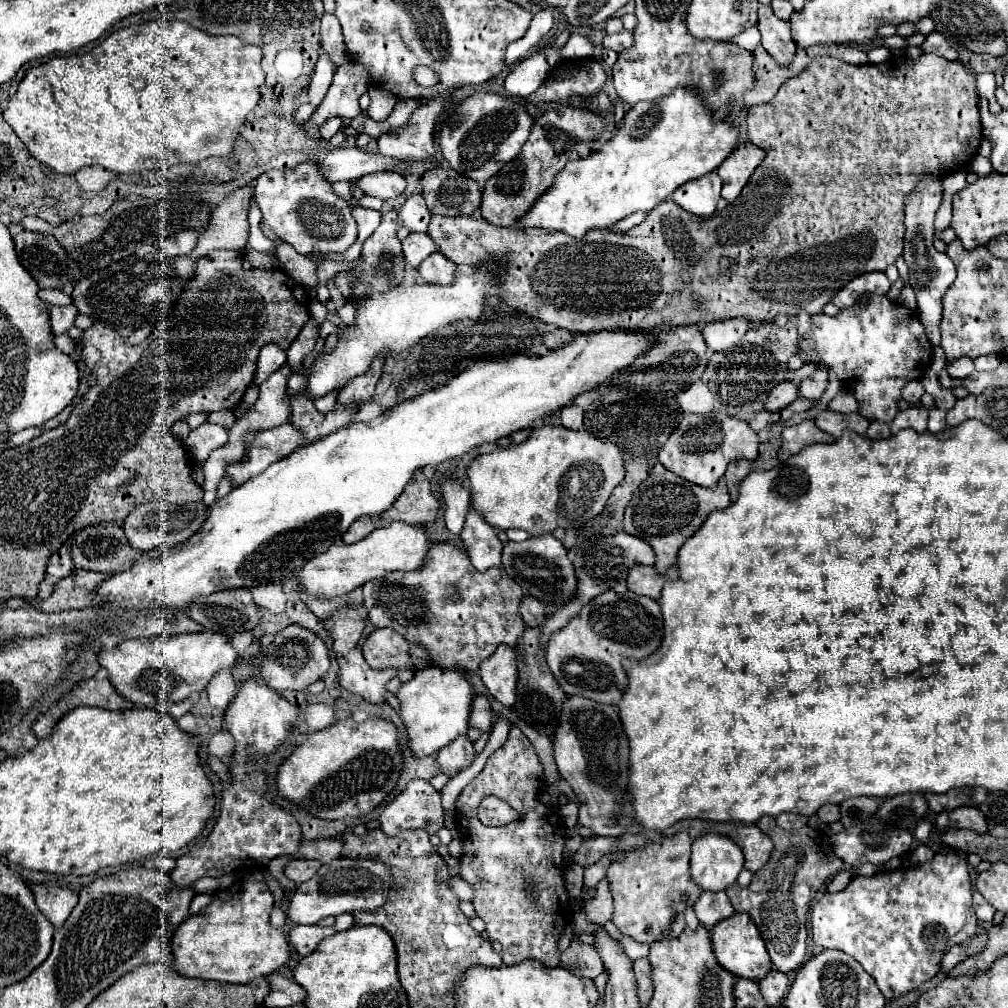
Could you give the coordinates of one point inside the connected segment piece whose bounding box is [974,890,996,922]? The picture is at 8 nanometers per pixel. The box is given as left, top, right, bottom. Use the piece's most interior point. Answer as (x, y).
(984, 911)

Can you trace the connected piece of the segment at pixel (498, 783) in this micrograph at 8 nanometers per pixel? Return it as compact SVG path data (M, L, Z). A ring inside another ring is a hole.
M512 726L508 742L488 758L484 770L456 800L456 816L464 840L460 874L474 886L474 912L484 920L488 940L502 944L502 962L506 966L528 958L546 966L558 966L558 938L572 914L564 892L562 864L566 828L562 818L538 800L542 786L538 776L542 778L542 764L534 746L518 726ZM486 796L498 796L510 808L524 814L506 826L488 828L476 816L480 800ZM528 892L536 892L538 902Z

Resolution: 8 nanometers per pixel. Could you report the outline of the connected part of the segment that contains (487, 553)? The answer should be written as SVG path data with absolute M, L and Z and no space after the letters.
M470 510L466 516L466 524L460 534L464 548L470 556L470 562L478 566L480 572L488 568L502 568L500 554L502 554L502 542L496 536L496 530L486 524L486 520Z

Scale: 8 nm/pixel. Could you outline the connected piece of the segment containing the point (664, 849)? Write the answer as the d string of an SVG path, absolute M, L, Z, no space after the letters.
M678 832L644 848L626 852L624 862L620 862L620 858L610 862L606 878L614 898L612 922L624 936L650 944L664 934L678 936L678 932L686 928L684 912L686 908L692 908L702 894L702 888L690 880L690 846L690 836Z

